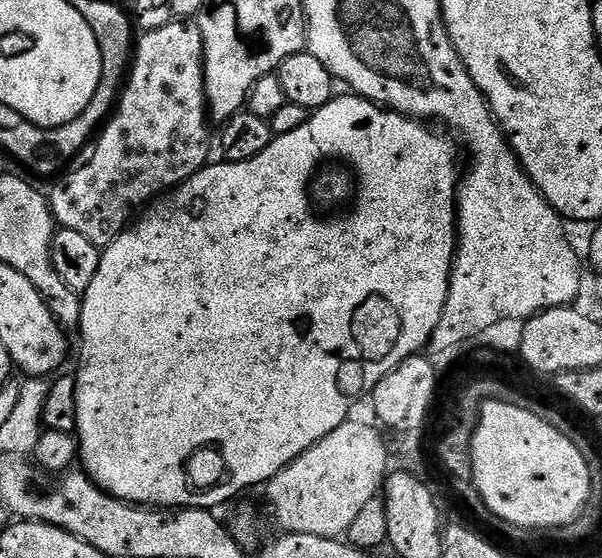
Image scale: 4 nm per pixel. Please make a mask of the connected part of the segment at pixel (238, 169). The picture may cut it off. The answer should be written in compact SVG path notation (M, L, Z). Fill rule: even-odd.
M348 96L352 98L333 97L321 110L315 111L302 124L302 128L294 128L294 132L286 132L273 137L272 142L254 160L245 162L221 161L220 166L205 165L203 170L197 172L193 178L188 178L181 186L163 195L159 200L153 201L139 215L135 224L129 225L109 246L103 247L98 264L98 276L94 276L93 282L88 290L83 291L80 307L82 316L78 333L80 333L80 371L74 374L76 379L76 432L75 435L80 444L79 461L82 463L83 473L87 474L101 490L105 490L114 498L122 502L130 502L138 506L149 508L171 508L174 510L211 510L215 511L216 506L228 502L231 498L239 496L243 490L251 486L263 487L282 468L286 468L302 452L314 448L318 440L330 436L334 428L338 428L343 422L349 421L352 405L360 397L367 395L402 360L419 355L420 350L428 341L433 341L434 335L439 331L440 321L446 308L448 289L452 279L452 261L456 259L456 236L458 223L456 221L456 191L462 177L461 171L456 171L456 146L457 143L439 134L436 130L427 130L423 121L408 118L405 114L395 113L375 102L359 96Z

